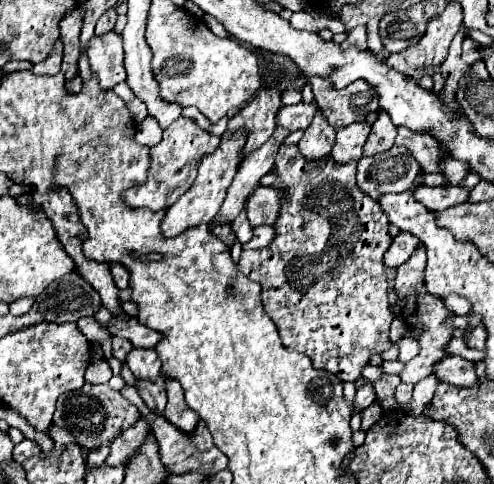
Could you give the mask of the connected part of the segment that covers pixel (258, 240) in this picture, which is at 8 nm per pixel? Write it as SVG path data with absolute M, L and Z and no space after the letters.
M260 225L254 229L254 237L242 245L242 249L258 249L266 247L274 237L274 225Z

